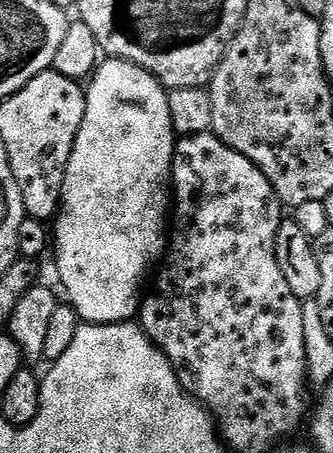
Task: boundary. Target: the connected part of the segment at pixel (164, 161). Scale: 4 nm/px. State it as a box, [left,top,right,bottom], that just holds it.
[52,57,176,326]

